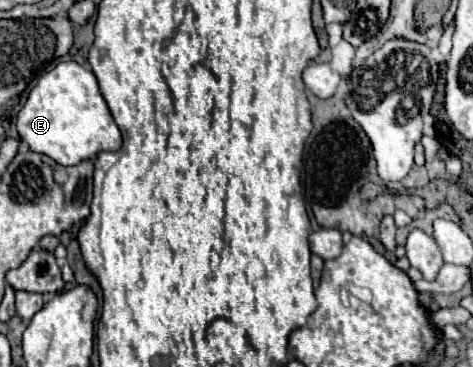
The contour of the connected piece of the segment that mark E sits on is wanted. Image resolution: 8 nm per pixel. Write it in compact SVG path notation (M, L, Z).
M74 61L58 63L50 73L46 73L36 83L36 87L28 95L28 101L24 103L24 107L18 113L16 129L18 129L20 141L24 141L30 147L30 151L48 155L50 159L54 159L60 165L78 165L80 161L94 159L100 151L116 151L122 145L120 131L112 119L112 113L110 113L100 89L98 89L98 81L96 81L94 73Z

